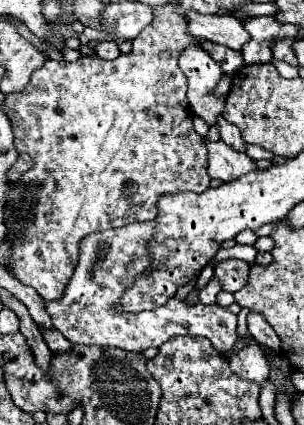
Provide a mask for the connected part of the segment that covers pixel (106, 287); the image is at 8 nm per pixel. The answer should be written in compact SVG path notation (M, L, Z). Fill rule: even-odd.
M155 220L135 222L121 228L87 234L79 246L79 262L75 274L67 282L61 300L45 302L45 310L49 310L53 326L73 344L115 346L131 352L143 352L151 346L159 348L173 336L203 336L211 340L213 348L217 348L227 358L229 368L233 368L233 374L237 374L243 380L257 382L257 386L263 386L271 370L265 360L265 352L257 344L233 350L233 344L237 342L237 316L231 314L227 308L219 304L205 306L201 302L191 306L185 304L183 298L173 296L169 298L169 302L149 312L133 314L117 310L117 302L123 296L125 286L131 286L141 272L151 268L153 258L149 252L149 242L153 234Z

